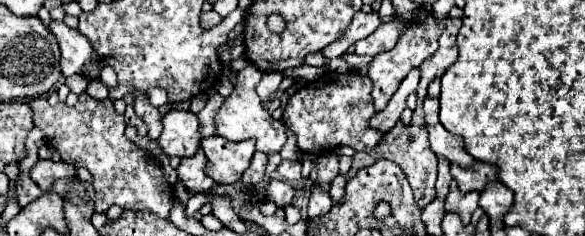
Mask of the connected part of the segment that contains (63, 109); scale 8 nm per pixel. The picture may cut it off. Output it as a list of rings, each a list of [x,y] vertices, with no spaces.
[[[82,92],[76,106],[60,102],[50,106],[48,100],[40,96],[28,100],[28,106],[32,110],[34,126],[44,132],[48,144],[58,150],[62,160],[82,166],[94,176],[96,212],[106,212],[112,204],[118,204],[122,210],[148,210],[160,220],[170,218],[170,210],[176,202],[172,186],[164,180],[154,158],[124,136],[124,116],[114,110],[108,98],[96,100],[88,92]]]

